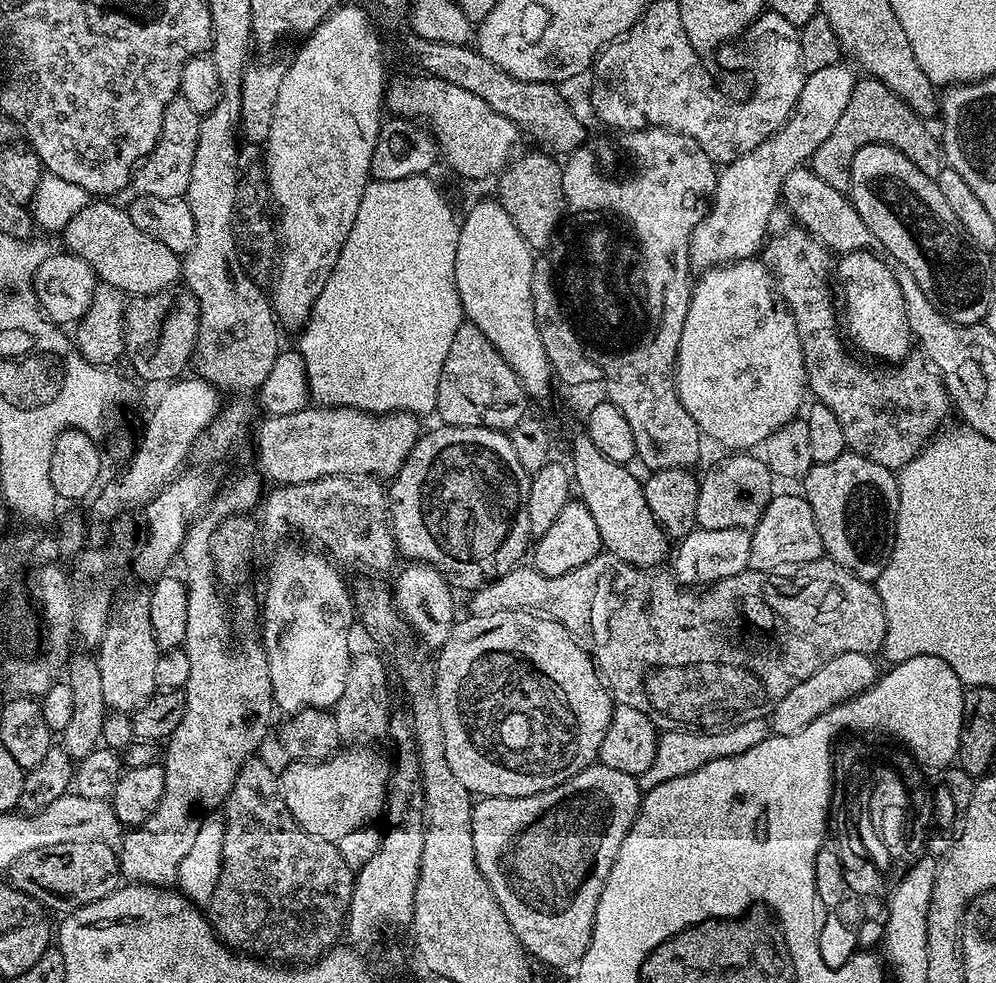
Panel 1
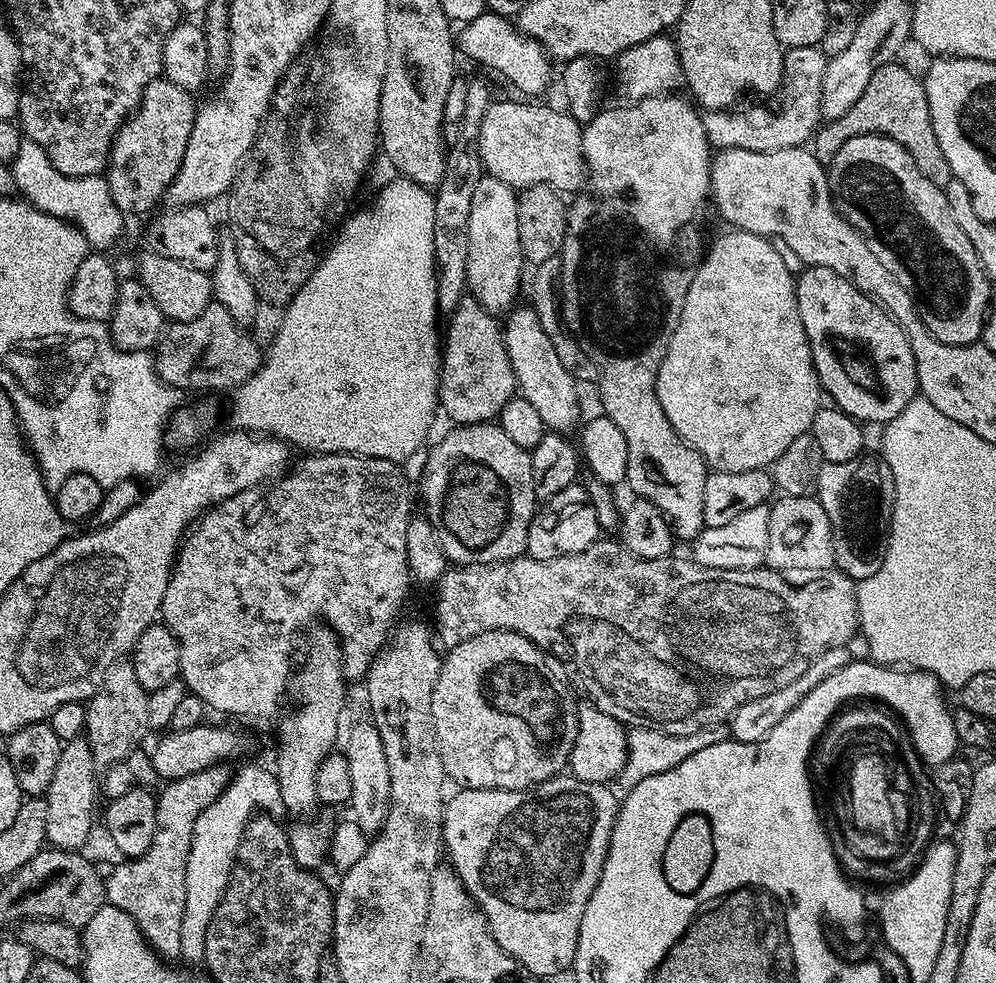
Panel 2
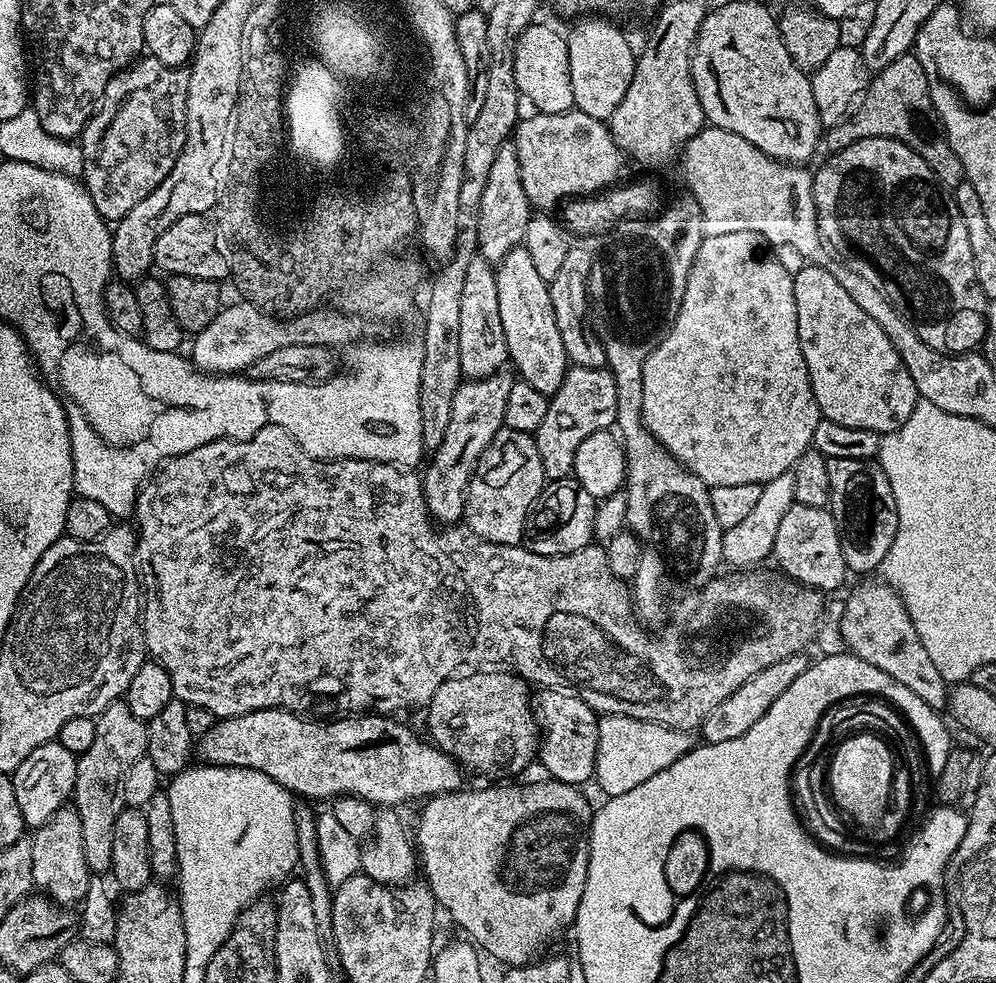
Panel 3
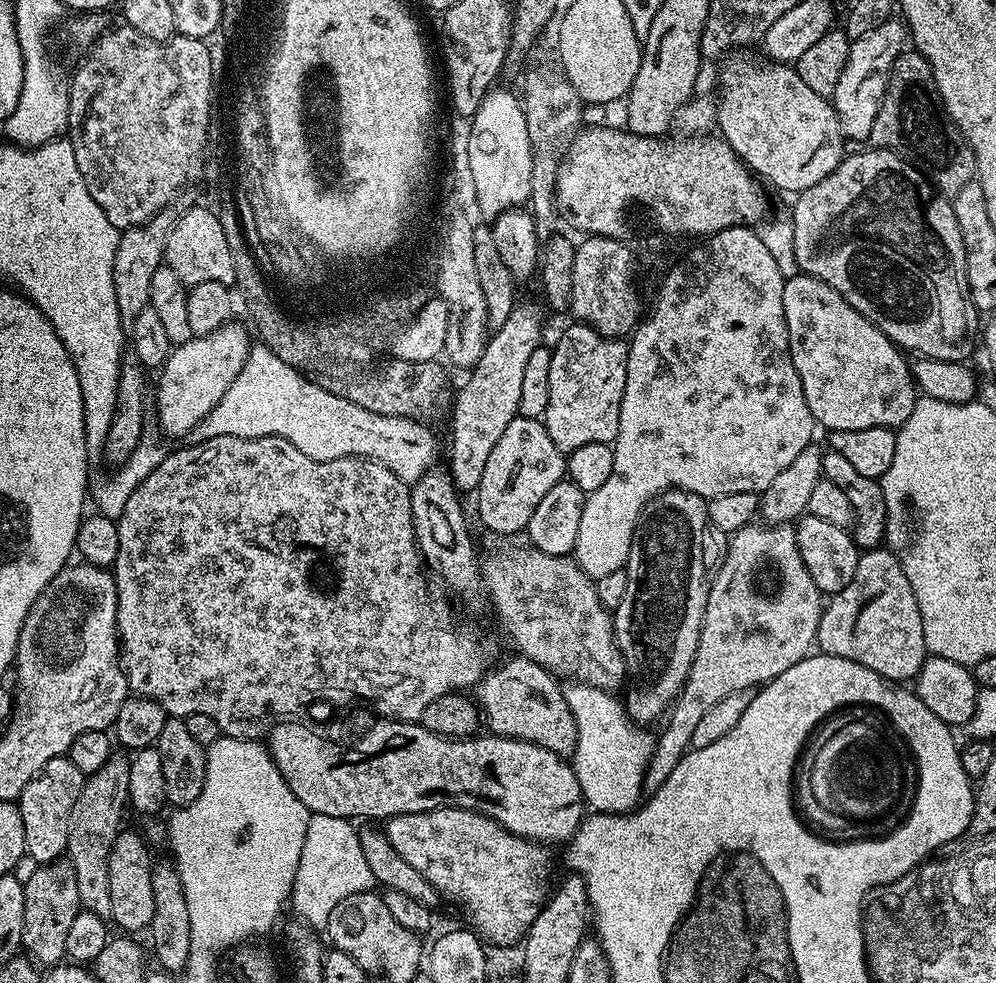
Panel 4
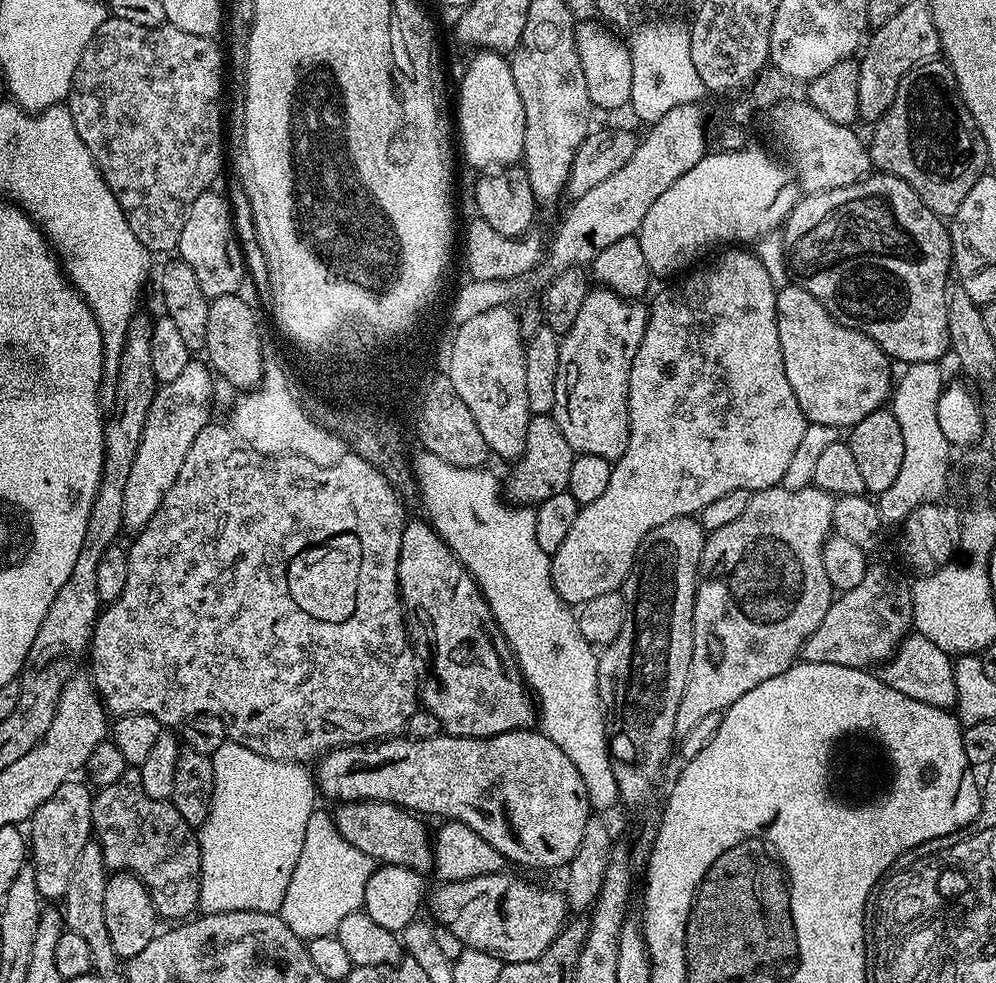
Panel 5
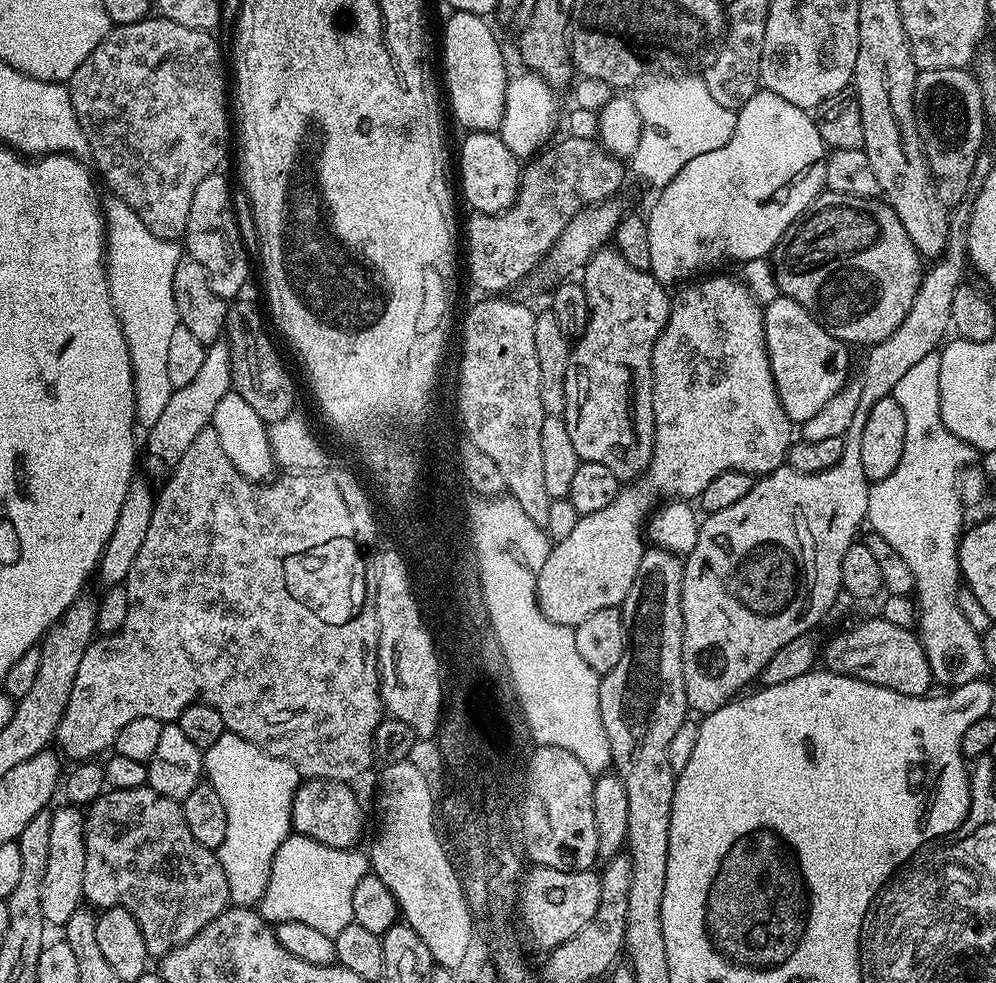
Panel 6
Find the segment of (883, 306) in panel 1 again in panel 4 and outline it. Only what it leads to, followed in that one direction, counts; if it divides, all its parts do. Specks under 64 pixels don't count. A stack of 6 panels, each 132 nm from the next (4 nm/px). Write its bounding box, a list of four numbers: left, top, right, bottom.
[782,276,918,432]

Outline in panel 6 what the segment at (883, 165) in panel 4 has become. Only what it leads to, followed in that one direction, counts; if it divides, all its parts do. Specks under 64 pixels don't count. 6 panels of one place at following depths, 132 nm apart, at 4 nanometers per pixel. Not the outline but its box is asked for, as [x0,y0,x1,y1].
[770,190,922,346]

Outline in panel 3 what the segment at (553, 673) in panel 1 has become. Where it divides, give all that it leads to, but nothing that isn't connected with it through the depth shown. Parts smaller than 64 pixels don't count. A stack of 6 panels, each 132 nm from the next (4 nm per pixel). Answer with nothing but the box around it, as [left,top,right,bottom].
[426,670,540,778]

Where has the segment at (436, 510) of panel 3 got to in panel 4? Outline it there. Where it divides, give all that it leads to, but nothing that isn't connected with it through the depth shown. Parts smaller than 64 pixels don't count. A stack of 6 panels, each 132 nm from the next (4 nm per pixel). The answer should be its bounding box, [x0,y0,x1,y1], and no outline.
[446,302,541,493]

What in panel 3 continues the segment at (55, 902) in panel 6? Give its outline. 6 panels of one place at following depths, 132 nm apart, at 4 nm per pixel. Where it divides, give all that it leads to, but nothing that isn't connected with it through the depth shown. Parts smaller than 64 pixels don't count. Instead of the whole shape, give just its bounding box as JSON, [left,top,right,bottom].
[10,739,76,829]

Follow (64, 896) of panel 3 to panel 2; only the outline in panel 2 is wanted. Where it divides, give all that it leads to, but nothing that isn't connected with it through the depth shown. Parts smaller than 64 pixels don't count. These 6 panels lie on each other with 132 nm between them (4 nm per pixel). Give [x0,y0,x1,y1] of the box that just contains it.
[43,739,98,850]

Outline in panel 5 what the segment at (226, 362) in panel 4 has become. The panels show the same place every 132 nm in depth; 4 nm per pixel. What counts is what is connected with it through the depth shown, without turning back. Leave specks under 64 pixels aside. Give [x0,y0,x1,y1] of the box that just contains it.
[122,362,214,534]

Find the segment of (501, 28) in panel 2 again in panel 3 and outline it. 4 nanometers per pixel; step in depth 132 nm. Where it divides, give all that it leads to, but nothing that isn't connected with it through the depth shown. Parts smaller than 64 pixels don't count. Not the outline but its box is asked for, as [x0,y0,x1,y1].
[515,22,573,113]

